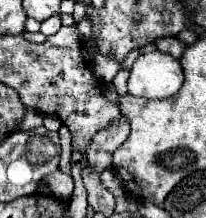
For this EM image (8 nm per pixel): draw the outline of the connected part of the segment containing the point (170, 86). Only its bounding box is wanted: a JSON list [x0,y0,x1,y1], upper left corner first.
[128,52,184,98]

